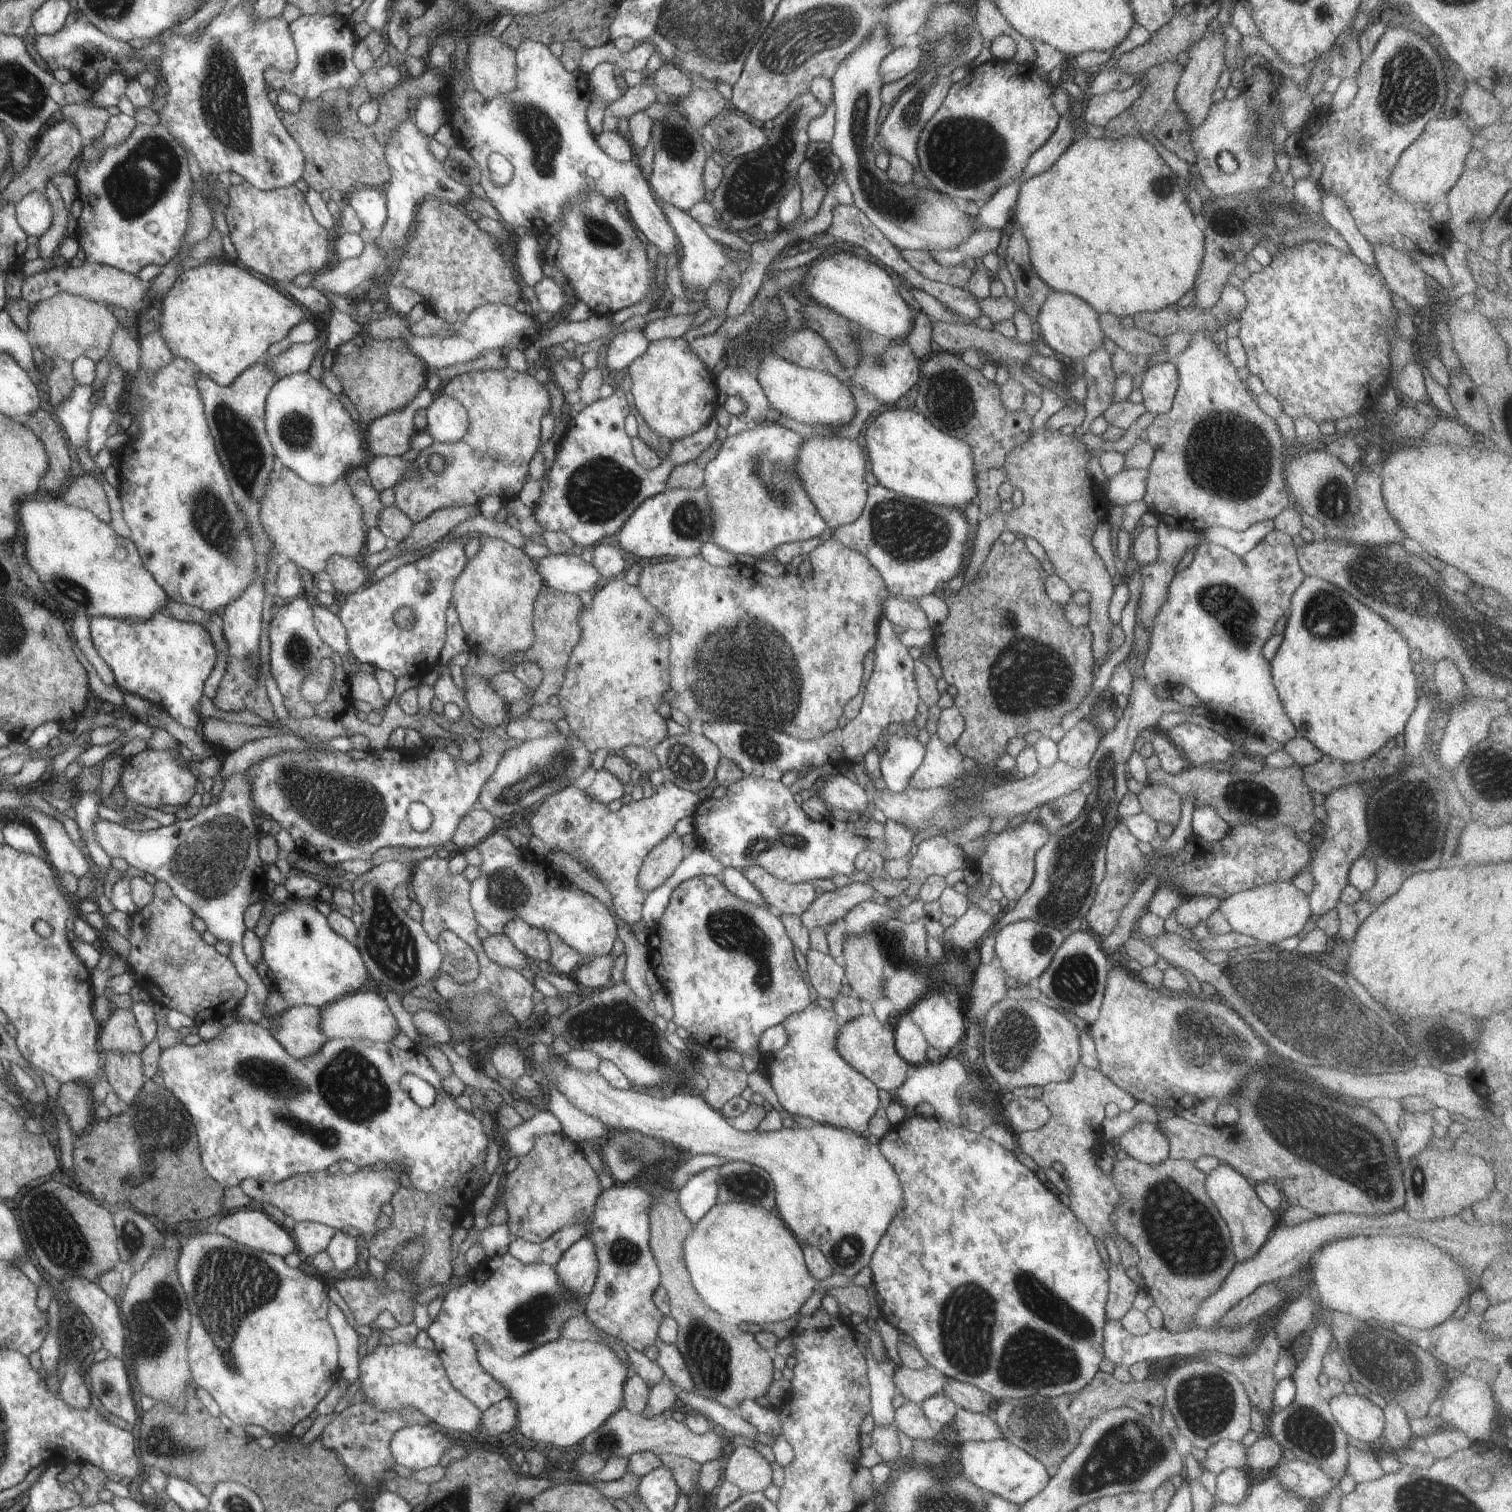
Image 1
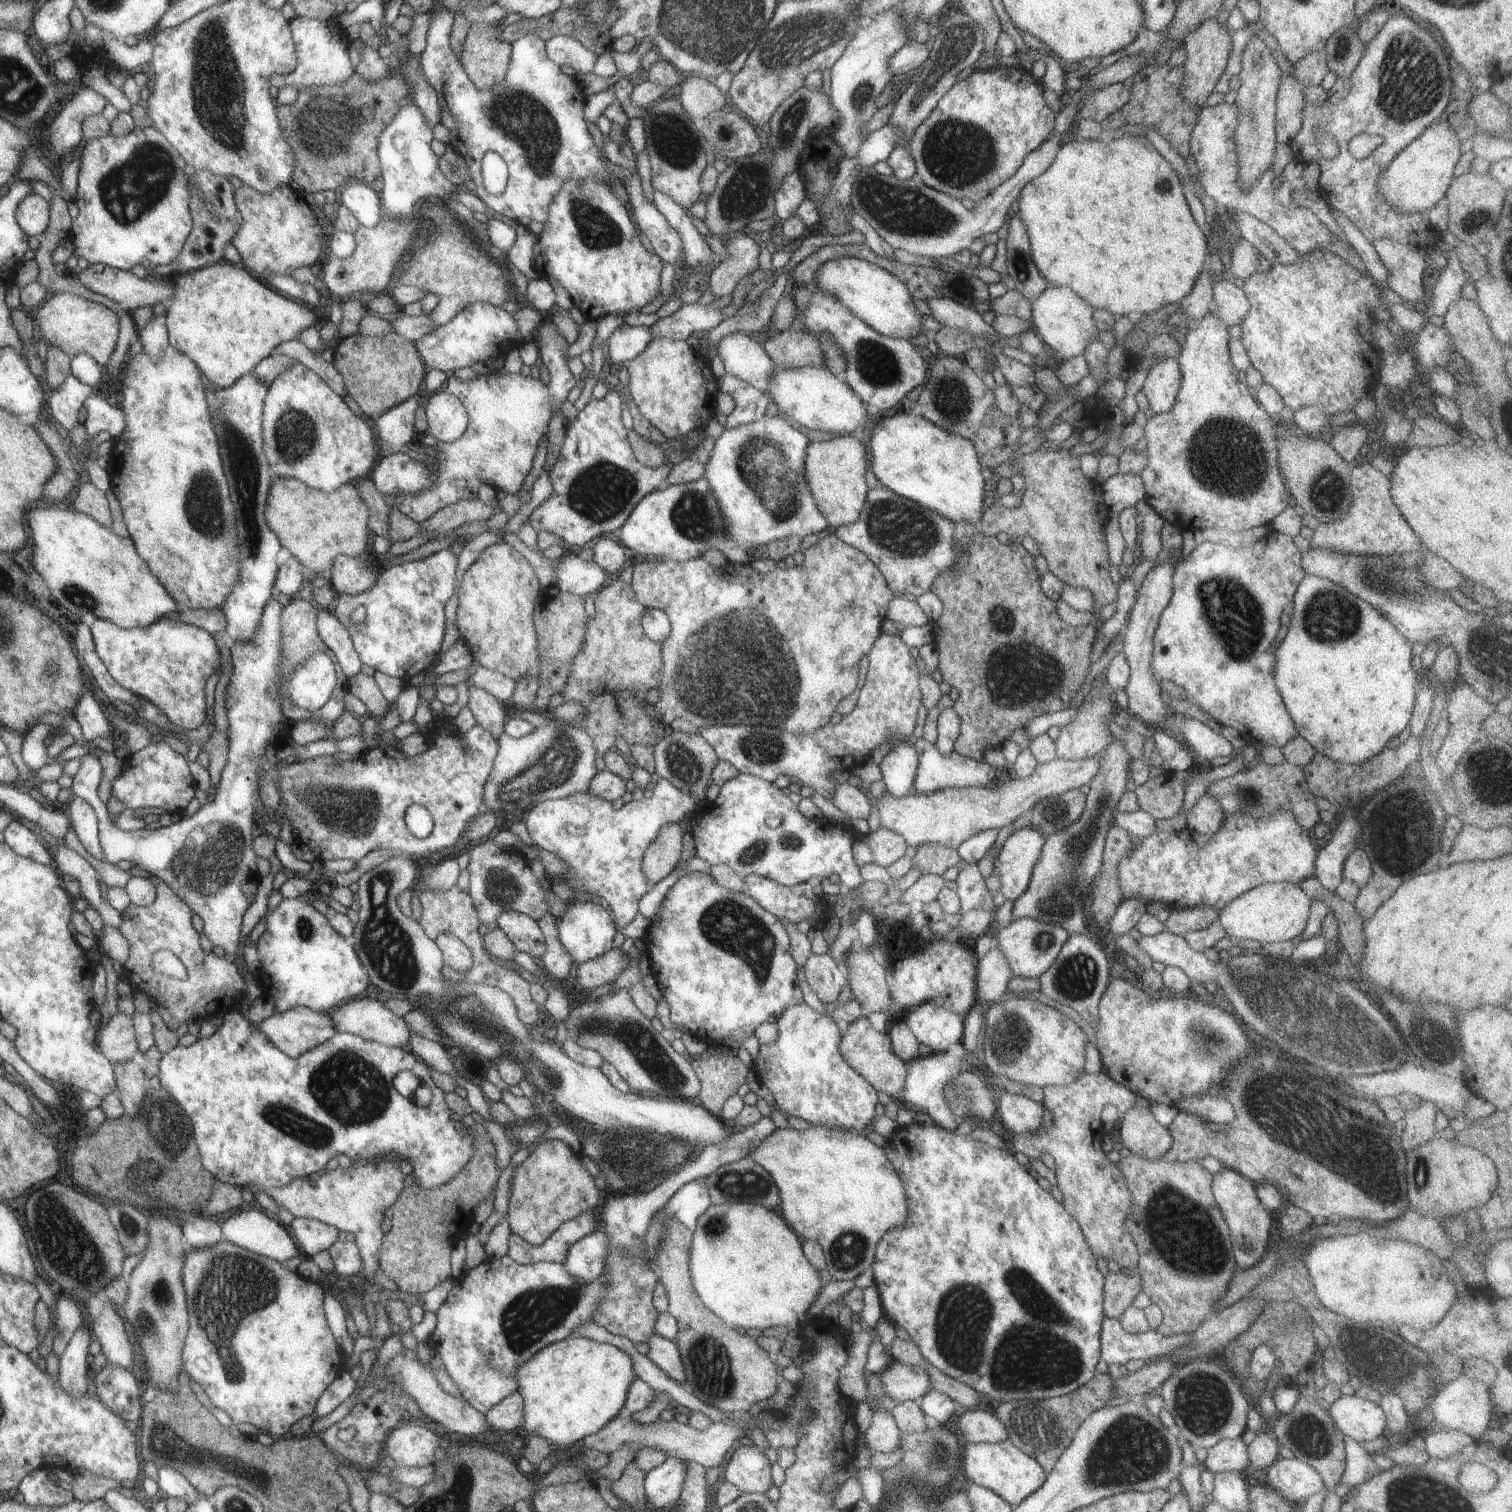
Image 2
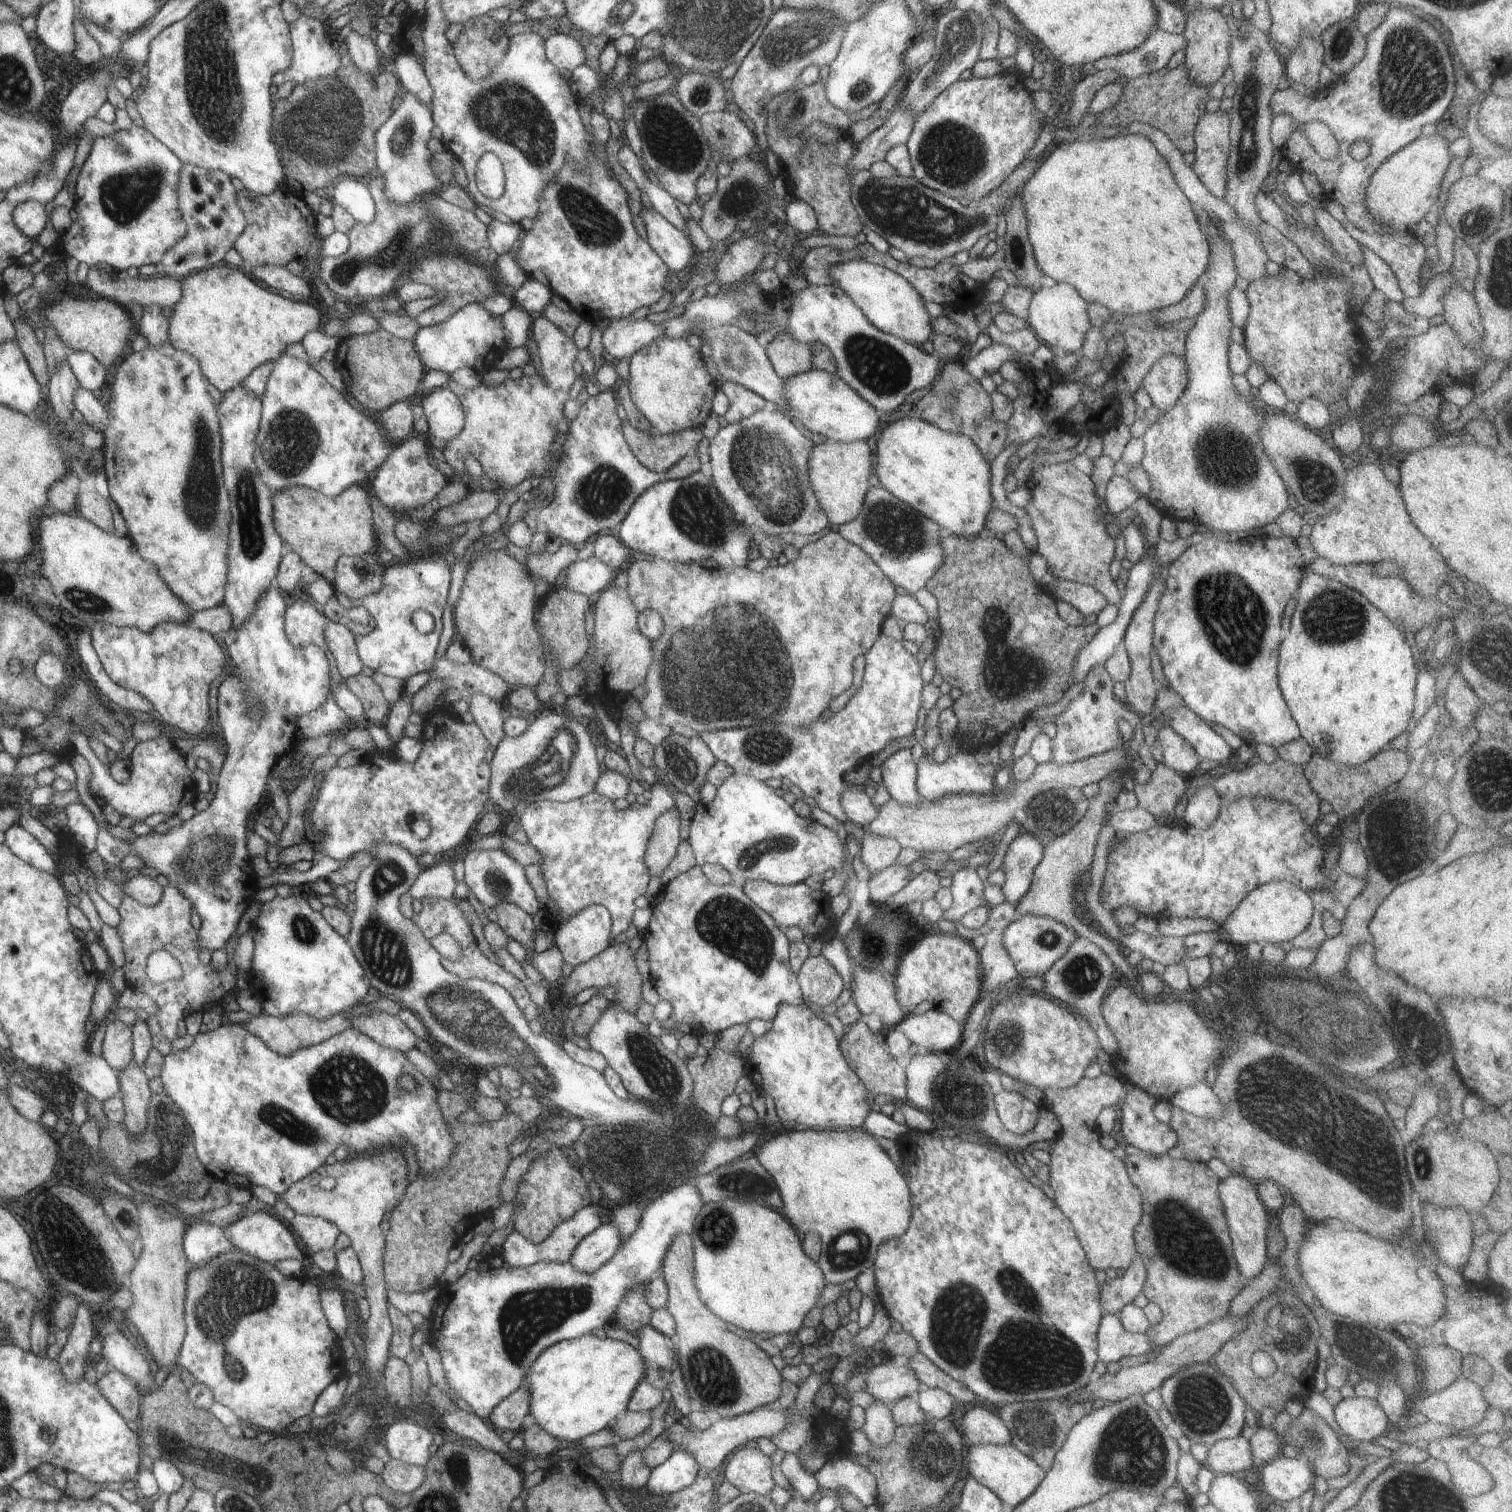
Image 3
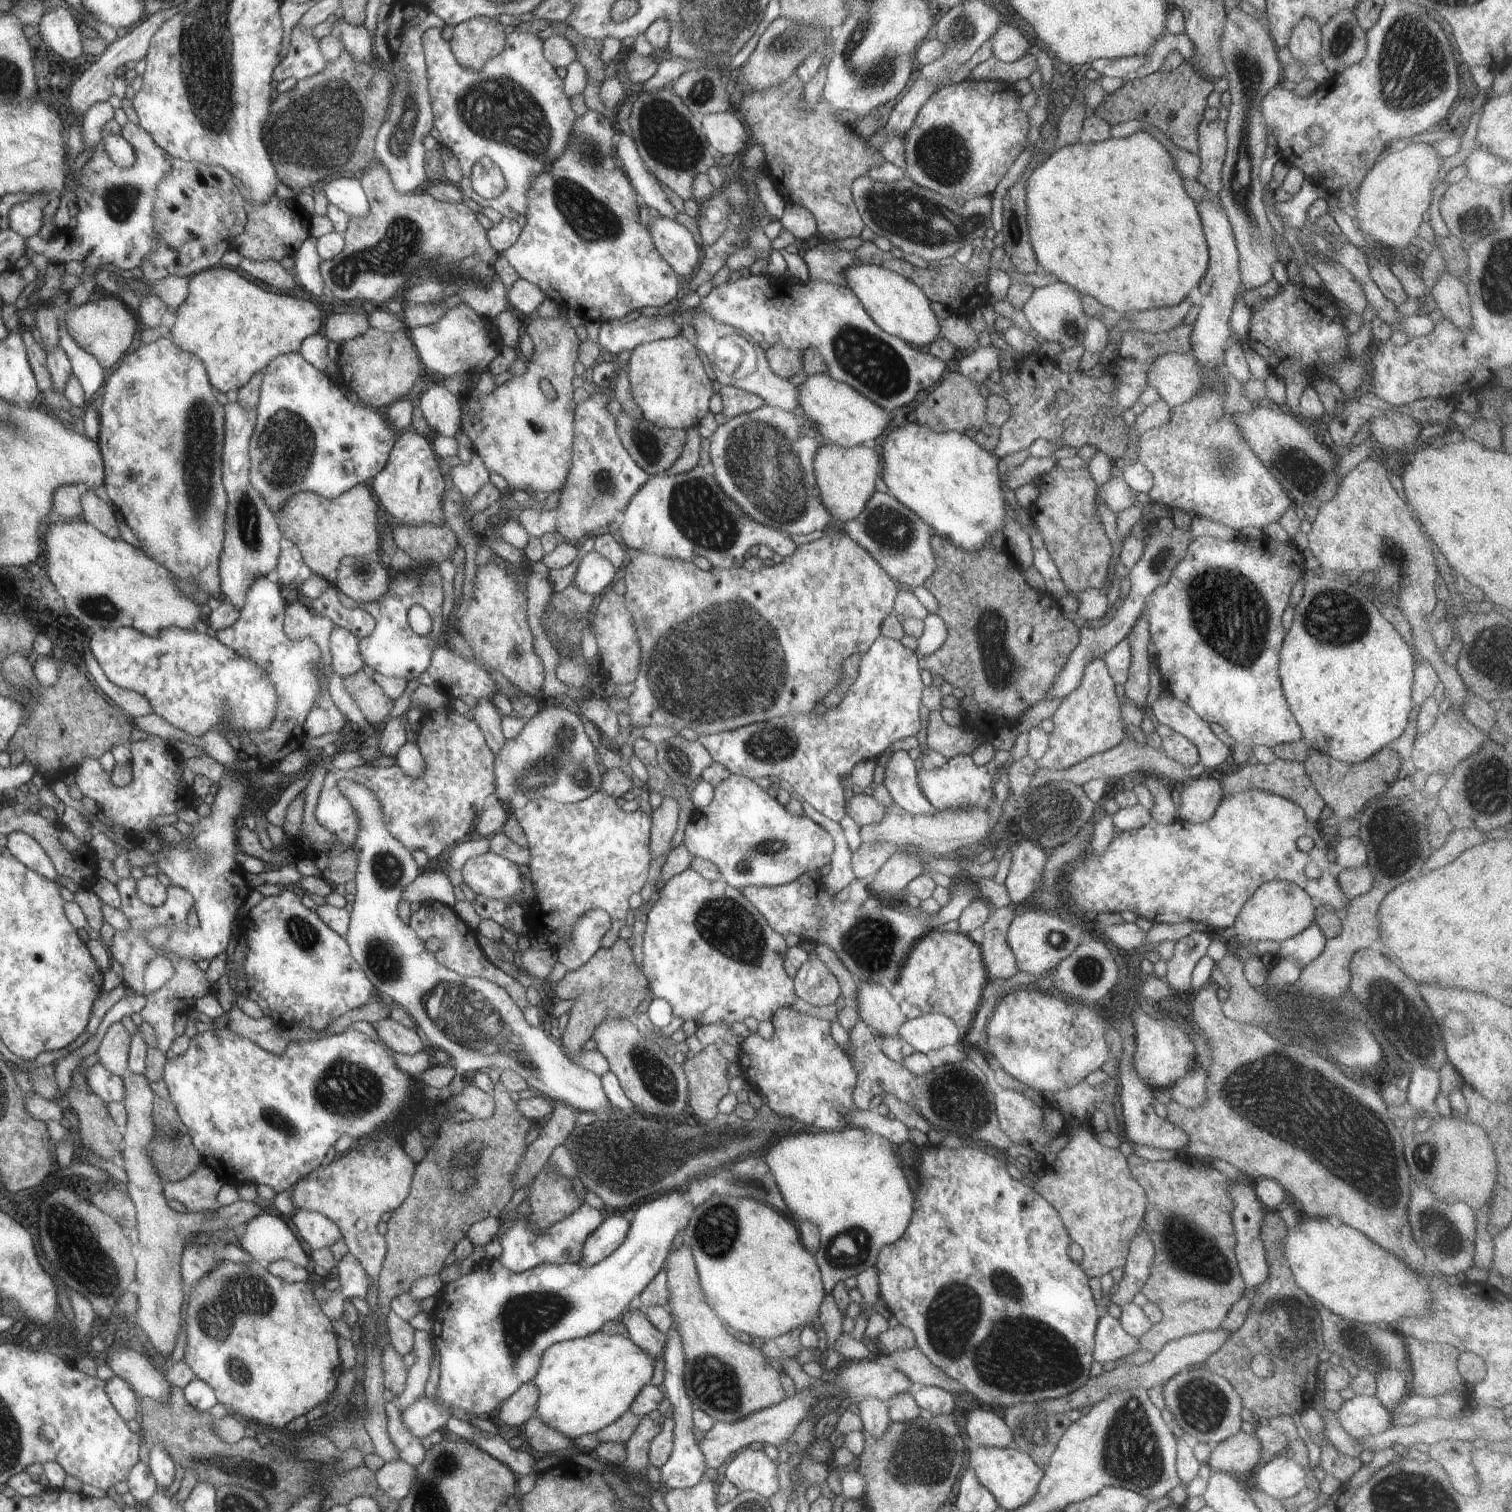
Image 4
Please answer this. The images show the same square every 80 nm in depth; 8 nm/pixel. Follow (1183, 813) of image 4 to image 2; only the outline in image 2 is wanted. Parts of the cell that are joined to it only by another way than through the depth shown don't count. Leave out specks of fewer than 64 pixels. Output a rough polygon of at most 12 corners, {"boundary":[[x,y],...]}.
{"boundary":[[1204,794],[1186,814],[1199,834],[1216,834],[1224,812],[1214,796]]}

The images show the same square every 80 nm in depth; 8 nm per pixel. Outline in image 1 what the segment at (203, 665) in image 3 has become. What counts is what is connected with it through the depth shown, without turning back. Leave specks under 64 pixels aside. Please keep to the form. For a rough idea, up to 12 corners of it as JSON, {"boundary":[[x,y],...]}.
{"boundary":[[164,610],[96,616],[120,691],[198,727],[216,662],[202,625]]}

